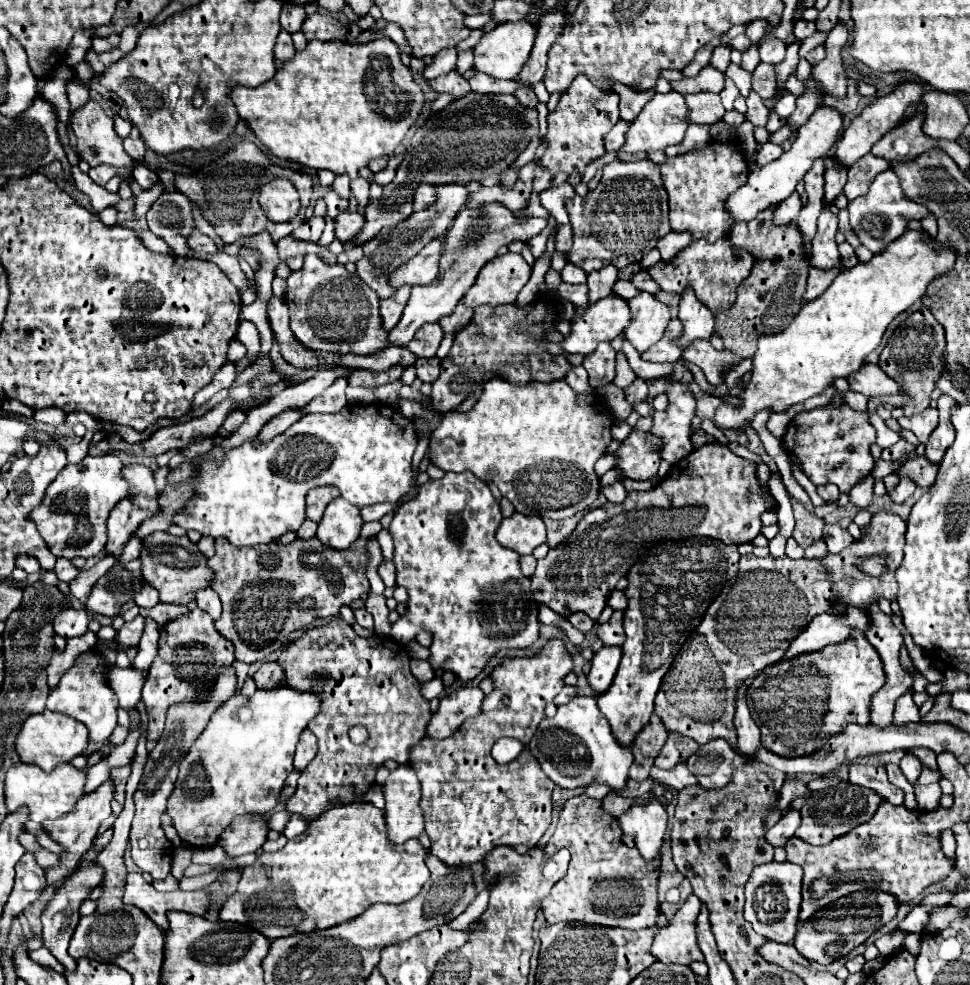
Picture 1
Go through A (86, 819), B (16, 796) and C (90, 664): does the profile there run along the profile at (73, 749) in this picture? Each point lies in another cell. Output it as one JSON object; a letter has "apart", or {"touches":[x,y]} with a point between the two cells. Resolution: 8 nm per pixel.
{"A":"apart","B":{"touches":[41,768]},"C":{"touches":[72,717]}}

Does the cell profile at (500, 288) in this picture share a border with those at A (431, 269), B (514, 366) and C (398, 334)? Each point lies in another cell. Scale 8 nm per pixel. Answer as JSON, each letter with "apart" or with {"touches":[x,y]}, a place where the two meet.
{"A":"apart","B":{"touches":[494,306]},"C":{"touches":[476,277]}}

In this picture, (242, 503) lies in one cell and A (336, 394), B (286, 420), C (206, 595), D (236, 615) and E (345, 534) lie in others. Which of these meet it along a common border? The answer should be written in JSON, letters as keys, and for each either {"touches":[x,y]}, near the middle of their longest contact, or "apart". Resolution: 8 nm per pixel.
{"A":{"touches":[326,413]},"B":{"touches":[280,433]},"C":"apart","D":{"touches":[242,545]},"E":{"touches":[350,501]}}

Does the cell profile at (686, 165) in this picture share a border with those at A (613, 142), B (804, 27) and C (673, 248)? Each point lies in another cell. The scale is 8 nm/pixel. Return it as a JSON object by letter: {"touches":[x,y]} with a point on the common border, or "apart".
{"A":"apart","B":"apart","C":{"touches":[683,231]}}

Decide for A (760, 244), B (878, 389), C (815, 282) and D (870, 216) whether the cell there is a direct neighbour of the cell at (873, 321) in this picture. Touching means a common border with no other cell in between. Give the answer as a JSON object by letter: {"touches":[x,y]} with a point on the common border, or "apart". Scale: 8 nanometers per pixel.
{"A":{"touches":[777,332]},"B":{"touches":[856,371]},"C":{"touches":[825,290]},"D":{"touches":[892,243]}}

